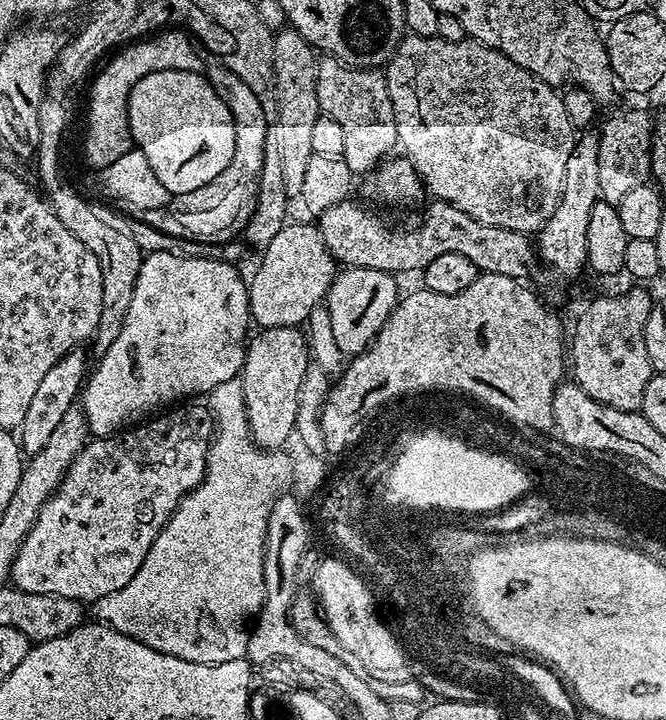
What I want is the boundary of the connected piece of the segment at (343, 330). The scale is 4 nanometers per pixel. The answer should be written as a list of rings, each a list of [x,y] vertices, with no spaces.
[[[345,267],[337,271],[326,297],[326,305],[334,339],[345,357],[351,358],[366,351],[390,318],[398,303],[396,280],[397,277],[393,273],[373,268]]]

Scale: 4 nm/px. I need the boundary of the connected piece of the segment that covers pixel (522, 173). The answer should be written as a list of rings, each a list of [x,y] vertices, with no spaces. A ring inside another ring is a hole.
[[[405,35],[396,48],[396,53],[386,65],[386,79],[390,102],[394,106],[396,119],[396,139],[399,147],[404,147],[403,155],[413,164],[423,181],[429,197],[445,200],[450,206],[458,206],[462,214],[470,214],[470,218],[478,218],[478,222],[486,222],[490,226],[502,226],[506,230],[514,230],[525,234],[539,233],[540,227],[547,222],[550,214],[558,206],[564,189],[566,178],[566,162],[570,159],[570,150],[574,150],[578,130],[573,126],[570,114],[566,114],[563,95],[546,82],[537,80],[522,66],[510,62],[498,50],[487,48],[471,38],[458,42],[446,42],[439,36]]]

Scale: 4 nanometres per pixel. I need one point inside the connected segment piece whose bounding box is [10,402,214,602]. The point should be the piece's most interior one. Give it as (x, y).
(89, 538)

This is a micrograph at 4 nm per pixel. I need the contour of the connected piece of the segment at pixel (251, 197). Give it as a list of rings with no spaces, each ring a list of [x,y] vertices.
[[[231,112],[231,118],[234,120],[235,144],[230,165],[205,186],[186,194],[172,196],[168,204],[141,213],[140,218],[146,225],[168,236],[190,234],[216,238],[220,236],[218,234],[230,228],[234,231],[231,233],[239,233],[247,224],[256,205],[265,148],[252,148],[252,112]]]

